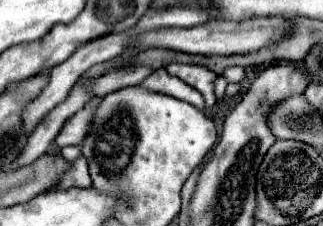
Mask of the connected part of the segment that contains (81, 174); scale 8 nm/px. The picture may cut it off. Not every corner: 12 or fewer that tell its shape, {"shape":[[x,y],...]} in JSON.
{"shape":[[78,156],[56,188],[92,185],[86,160]]}

